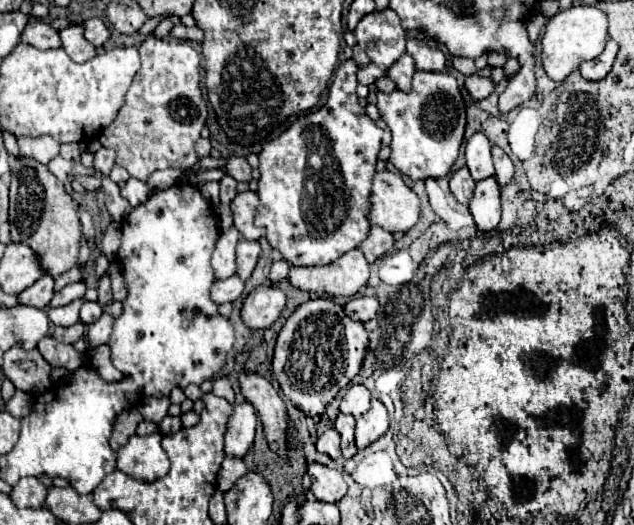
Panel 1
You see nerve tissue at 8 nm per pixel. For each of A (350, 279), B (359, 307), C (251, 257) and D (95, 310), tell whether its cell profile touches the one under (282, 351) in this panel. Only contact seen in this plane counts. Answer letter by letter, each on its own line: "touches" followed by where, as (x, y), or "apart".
A: touches (323, 297)
B: touches (350, 316)
C: apart
D: apart

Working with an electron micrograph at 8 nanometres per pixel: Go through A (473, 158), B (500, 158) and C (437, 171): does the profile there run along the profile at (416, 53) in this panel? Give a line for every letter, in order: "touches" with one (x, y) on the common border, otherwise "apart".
A: apart
B: apart
C: touches (429, 71)

